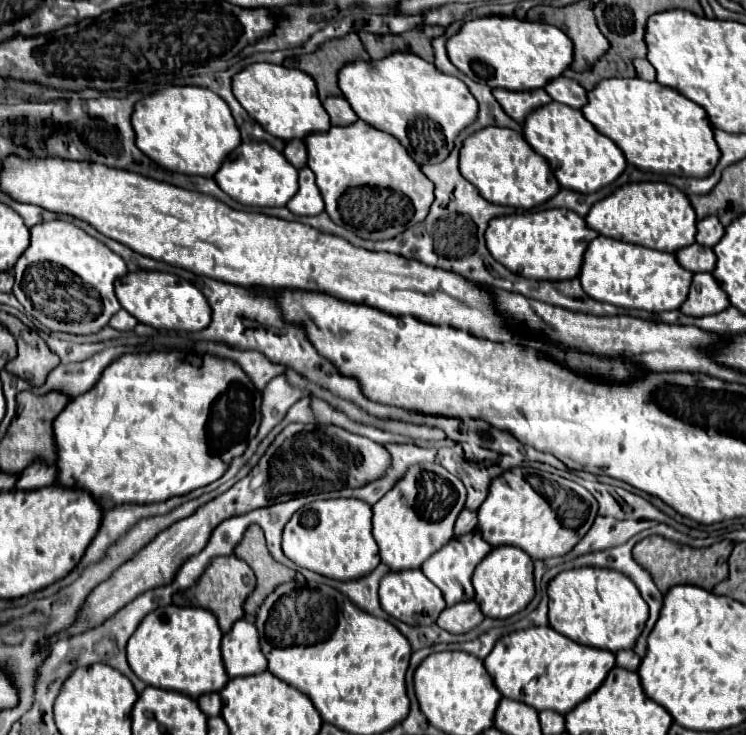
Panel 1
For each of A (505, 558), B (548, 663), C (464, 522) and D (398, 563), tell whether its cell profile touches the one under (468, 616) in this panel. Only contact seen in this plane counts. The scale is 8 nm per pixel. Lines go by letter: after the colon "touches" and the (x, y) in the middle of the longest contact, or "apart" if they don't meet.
A: touches (480, 608)
B: apart
C: apart
D: apart

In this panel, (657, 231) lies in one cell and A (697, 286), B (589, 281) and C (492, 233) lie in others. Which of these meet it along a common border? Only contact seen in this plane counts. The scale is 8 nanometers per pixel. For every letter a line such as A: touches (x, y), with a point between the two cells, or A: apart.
A: apart
B: touches (637, 244)
C: touches (590, 227)

